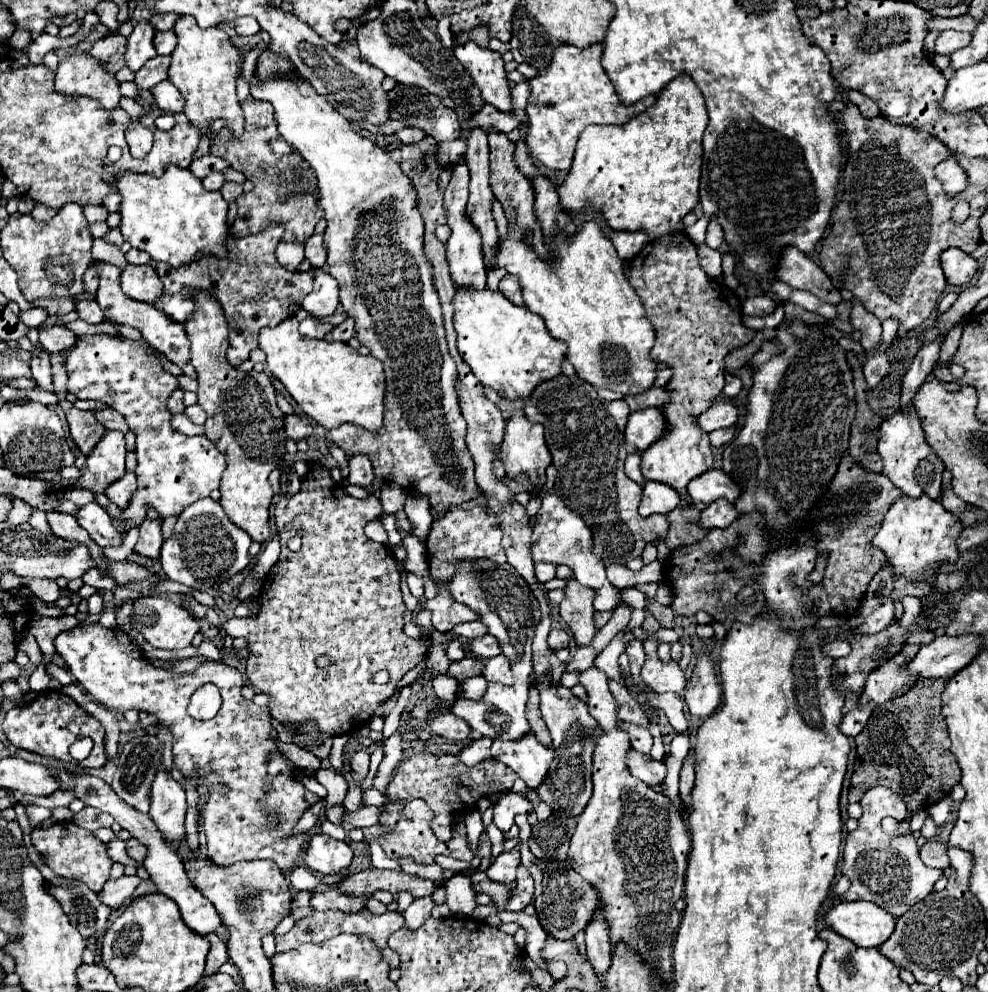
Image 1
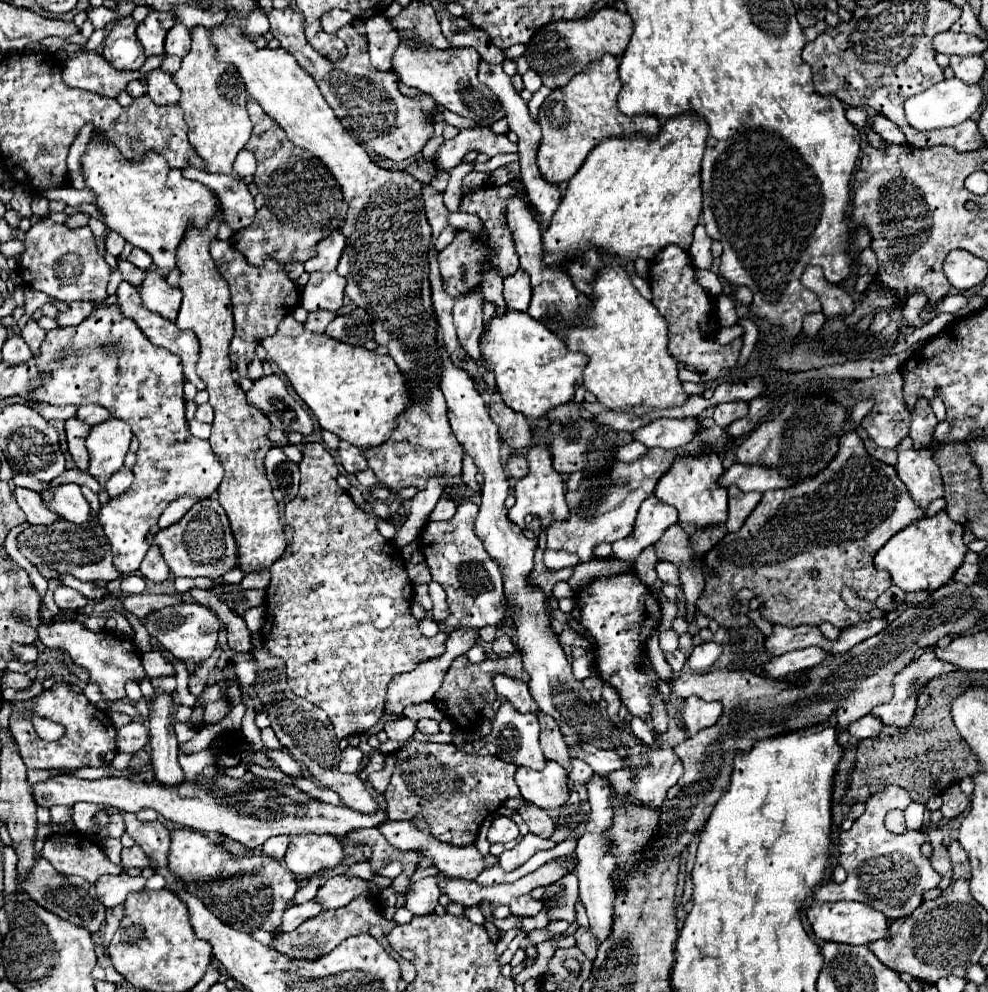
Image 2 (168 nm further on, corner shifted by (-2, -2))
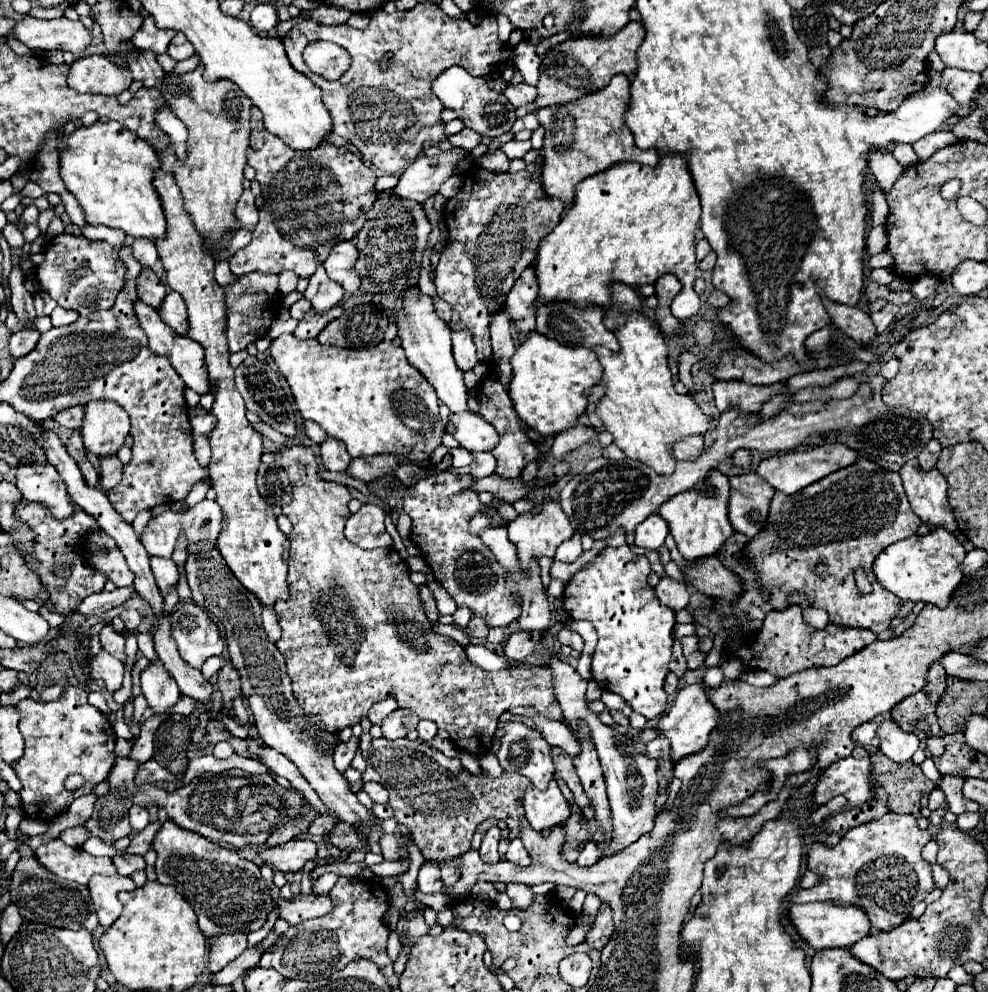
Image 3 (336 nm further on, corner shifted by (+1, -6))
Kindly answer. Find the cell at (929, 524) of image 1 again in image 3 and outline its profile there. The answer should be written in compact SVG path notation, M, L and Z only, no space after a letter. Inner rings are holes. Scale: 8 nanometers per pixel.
M943 527L933 529L927 535L913 535L909 539L901 539L891 547L883 549L873 563L873 571L877 581L895 593L899 599L907 601L923 601L937 607L945 607L953 589L963 579L959 565L965 557L963 545Z

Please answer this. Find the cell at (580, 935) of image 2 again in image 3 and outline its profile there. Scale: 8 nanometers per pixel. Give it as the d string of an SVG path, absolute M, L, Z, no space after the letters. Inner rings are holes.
M605 903L601 905L601 911L597 913L591 929L587 931L587 937L585 937L585 943L591 947L591 949L601 949L609 937L613 933L613 915L611 915L611 909L605 907Z

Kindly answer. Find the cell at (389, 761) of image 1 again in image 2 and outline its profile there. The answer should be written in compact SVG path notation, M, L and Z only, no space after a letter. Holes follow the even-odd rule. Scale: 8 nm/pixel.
M400 717L400 719L390 719L384 723L384 731L388 735L388 739L392 741L400 741L400 743L406 743L414 731L416 731L416 723L408 717Z

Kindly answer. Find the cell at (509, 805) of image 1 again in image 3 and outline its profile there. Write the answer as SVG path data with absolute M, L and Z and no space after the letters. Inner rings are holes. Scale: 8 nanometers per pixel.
M491 827L485 833L483 843L481 843L481 849L479 849L483 861L487 861L487 863L497 863L499 861L499 851L497 851L499 839L501 839L501 829L499 827Z

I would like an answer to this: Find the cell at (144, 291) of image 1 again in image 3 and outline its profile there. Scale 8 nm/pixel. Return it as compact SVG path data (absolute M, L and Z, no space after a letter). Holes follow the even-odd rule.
M167 293L161 305L157 307L159 317L167 323L175 333L185 335L187 331L187 309L183 307L183 297L179 293Z

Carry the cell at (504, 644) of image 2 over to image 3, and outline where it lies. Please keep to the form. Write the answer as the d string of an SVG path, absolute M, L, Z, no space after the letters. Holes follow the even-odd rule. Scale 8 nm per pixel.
M521 631L513 633L505 645L503 645L503 655L511 661L523 661L527 655L531 655L537 649L535 639L527 639L527 635L523 635Z

